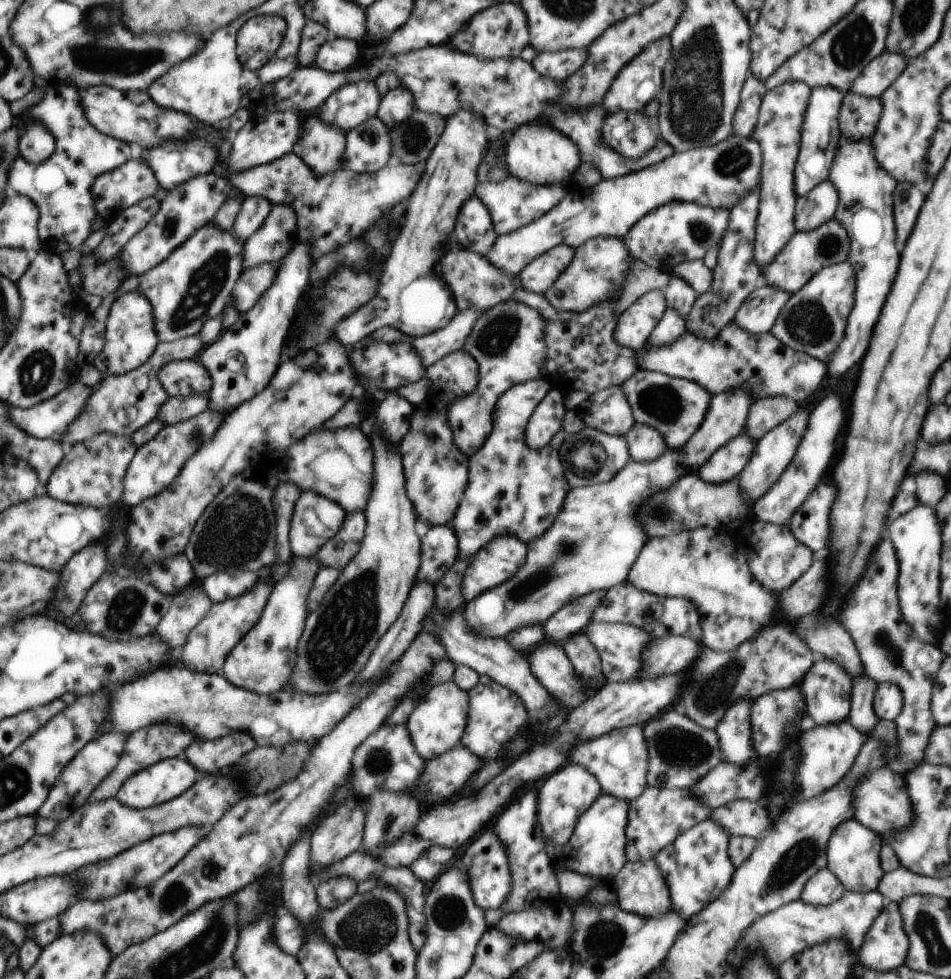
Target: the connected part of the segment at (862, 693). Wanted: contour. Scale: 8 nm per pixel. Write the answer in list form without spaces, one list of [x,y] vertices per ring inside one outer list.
[[[860,678],[854,682],[854,690],[852,690],[850,722],[864,737],[868,737],[873,732],[879,721],[873,709],[876,687],[877,682],[875,680]]]

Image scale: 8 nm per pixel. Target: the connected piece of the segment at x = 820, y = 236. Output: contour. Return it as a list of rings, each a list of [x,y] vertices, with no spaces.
[[[836,218],[830,219],[827,224],[819,226],[815,231],[797,231],[777,254],[775,260],[761,268],[761,284],[794,294],[819,270],[847,261],[850,247],[849,234],[845,226],[842,226],[842,223],[839,223]]]

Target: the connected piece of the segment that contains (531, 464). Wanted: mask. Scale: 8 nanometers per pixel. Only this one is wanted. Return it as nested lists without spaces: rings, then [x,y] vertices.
[[[544,377],[514,385],[498,399],[492,434],[469,456],[467,477],[470,482],[467,482],[458,512],[450,522],[458,539],[458,557],[474,556],[500,534],[530,543],[550,528],[558,508],[562,508],[562,502],[572,487],[565,476],[558,449],[548,444],[534,450],[525,443],[526,422],[551,389]]]

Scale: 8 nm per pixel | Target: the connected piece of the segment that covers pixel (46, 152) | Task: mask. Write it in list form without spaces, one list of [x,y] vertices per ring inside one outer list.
[[[32,120],[29,124],[30,128],[20,134],[20,156],[37,165],[56,152],[56,136],[39,121]]]

